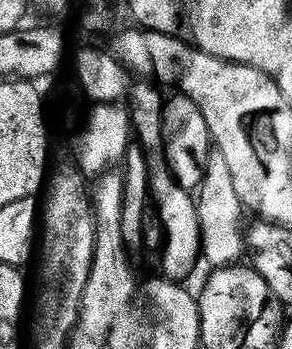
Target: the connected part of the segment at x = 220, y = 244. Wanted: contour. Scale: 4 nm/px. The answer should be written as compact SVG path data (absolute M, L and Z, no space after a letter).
M217 152L211 153L210 162L206 165L206 176L201 186L196 190L196 201L198 204L198 219L202 228L202 254L207 267L217 268L219 266L233 266L239 261L242 253L247 253L248 243L246 241L246 230L244 222L242 226L242 214L244 207L240 196L236 192L236 184L232 181L232 172L228 170L228 163L224 156Z

